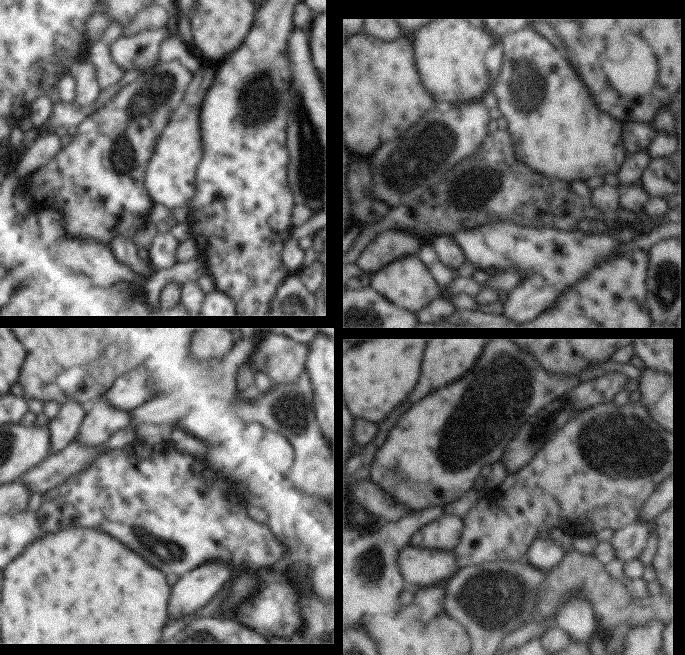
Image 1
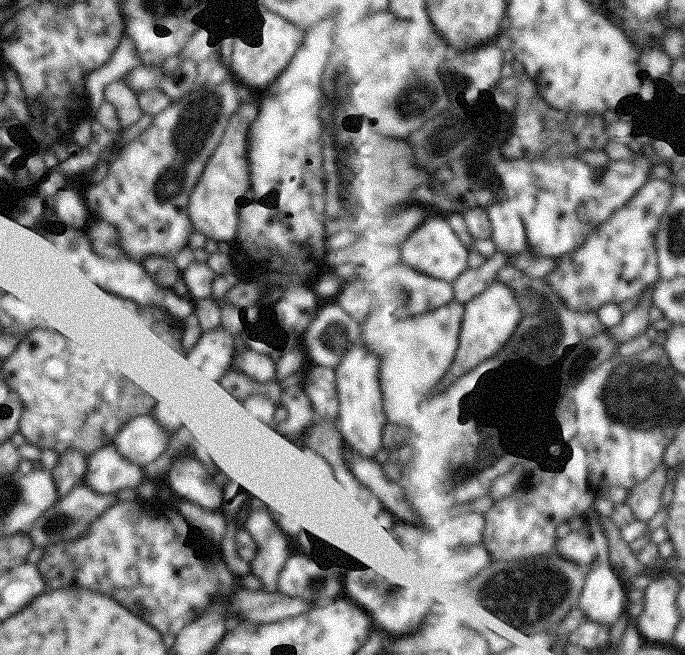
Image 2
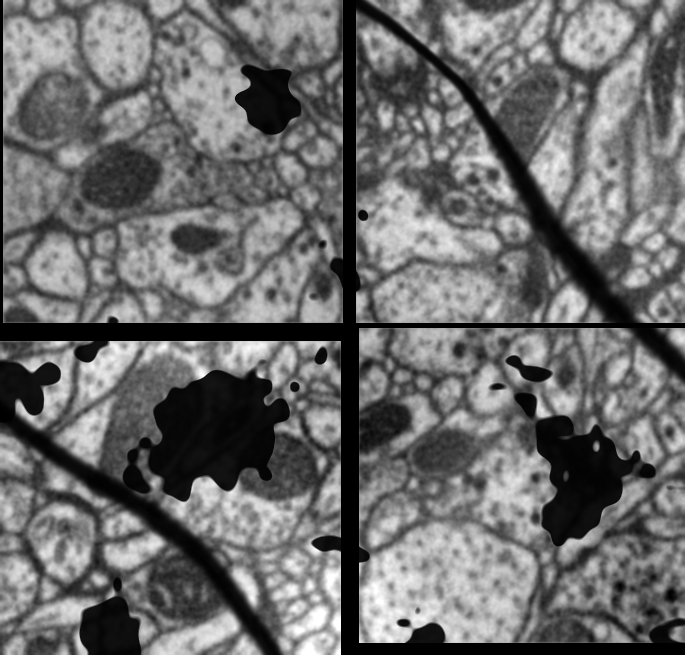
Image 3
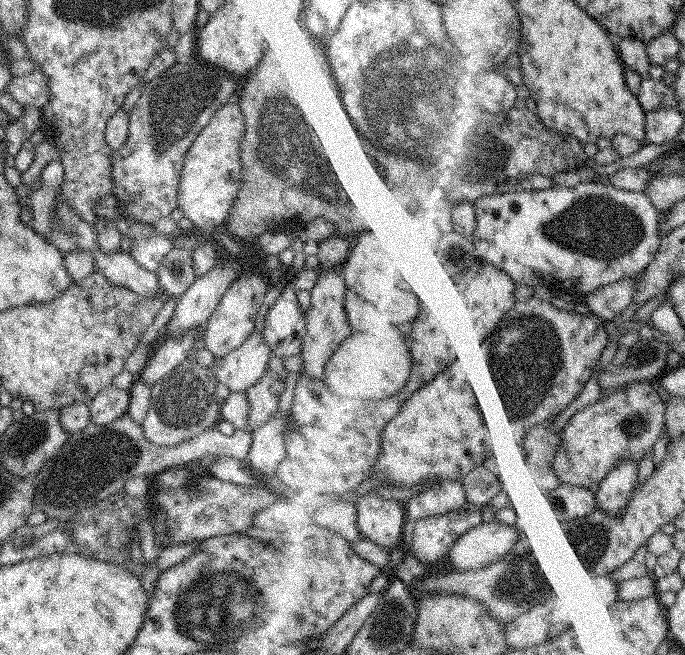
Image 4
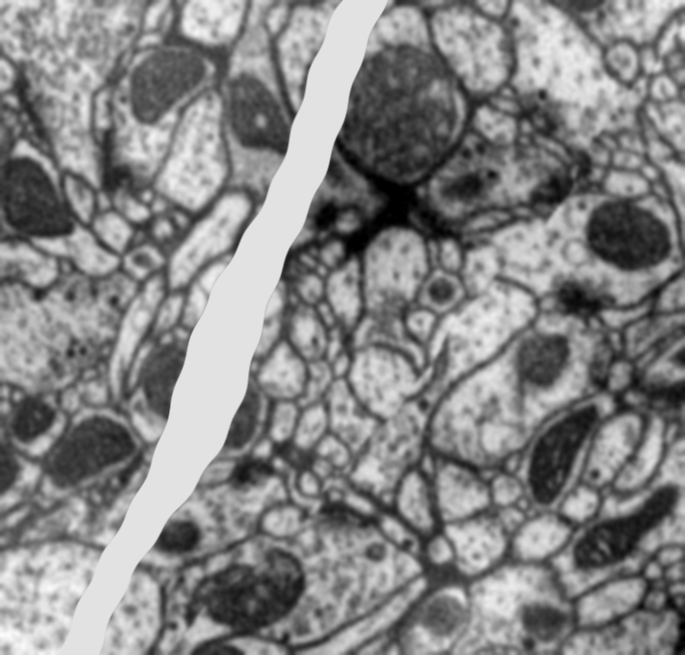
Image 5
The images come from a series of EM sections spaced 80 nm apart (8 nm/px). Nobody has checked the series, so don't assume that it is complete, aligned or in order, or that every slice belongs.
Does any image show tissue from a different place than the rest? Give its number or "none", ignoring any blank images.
none

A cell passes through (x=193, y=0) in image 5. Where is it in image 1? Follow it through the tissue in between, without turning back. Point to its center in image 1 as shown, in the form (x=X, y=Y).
(x=223, y=16)

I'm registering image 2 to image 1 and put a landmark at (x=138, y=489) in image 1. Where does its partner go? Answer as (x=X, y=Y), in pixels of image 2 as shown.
(x=133, y=549)

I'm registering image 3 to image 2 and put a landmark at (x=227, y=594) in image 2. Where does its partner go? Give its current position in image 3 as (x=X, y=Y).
(x=608, y=513)

